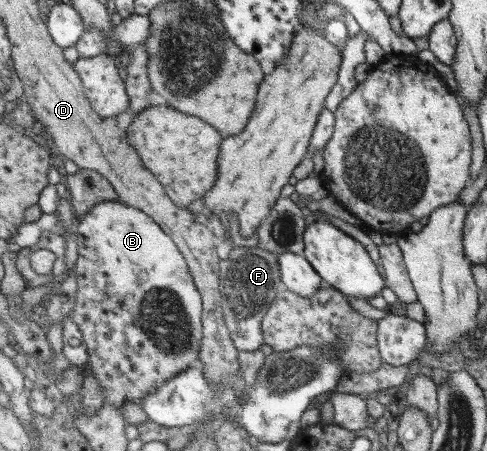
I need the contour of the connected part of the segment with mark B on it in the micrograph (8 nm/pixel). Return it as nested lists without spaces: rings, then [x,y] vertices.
[[[107,200],[98,203],[91,211],[77,217],[74,230],[77,233],[75,238],[77,239],[79,252],[79,259],[75,265],[75,278],[78,286],[74,307],[68,315],[81,328],[84,335],[83,341],[85,341],[85,345],[88,347],[89,359],[87,359],[85,368],[89,367],[91,369],[91,373],[95,375],[95,379],[99,381],[99,385],[101,385],[103,393],[105,393],[103,405],[117,405],[117,407],[122,409],[127,400],[143,408],[143,405],[145,405],[145,397],[149,397],[149,393],[153,393],[159,387],[163,387],[167,383],[167,380],[171,380],[173,377],[179,377],[181,373],[185,373],[185,369],[189,369],[189,365],[193,361],[201,359],[201,342],[204,339],[202,326],[204,303],[201,292],[194,282],[188,261],[185,259],[179,246],[144,210],[128,206],[123,201],[116,202]]]

